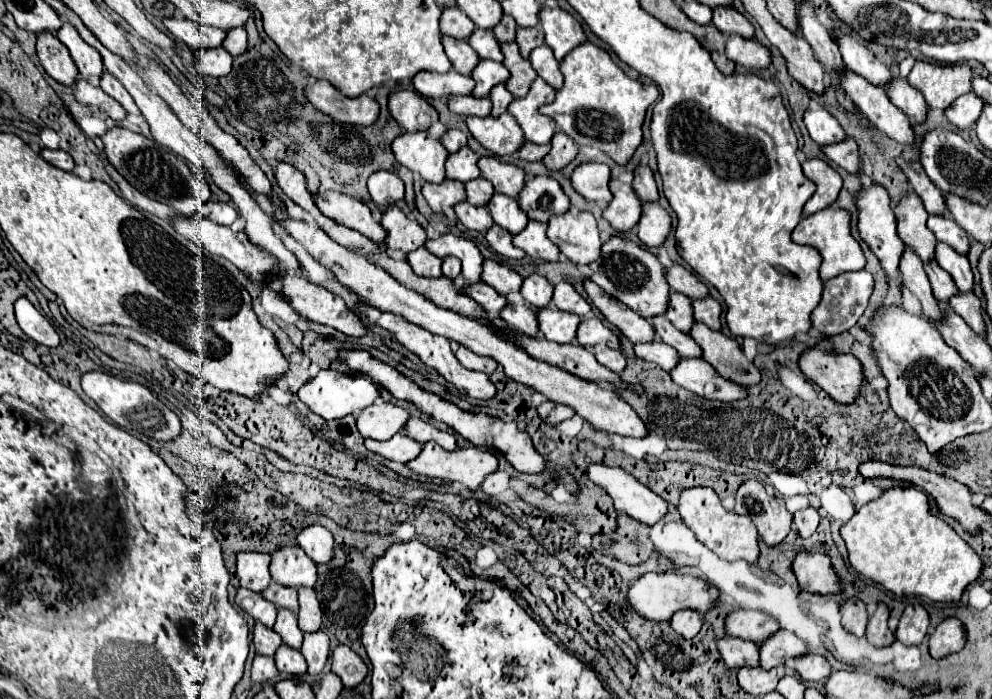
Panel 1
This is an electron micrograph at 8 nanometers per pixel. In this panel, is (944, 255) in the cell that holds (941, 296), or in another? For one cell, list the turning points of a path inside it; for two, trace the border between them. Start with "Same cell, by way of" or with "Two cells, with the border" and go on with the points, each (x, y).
Two cells, with the border (934, 259), (952, 277), (952, 280), (954, 280), (954, 282), (956, 283), (956, 286), (958, 287), (959, 291)

